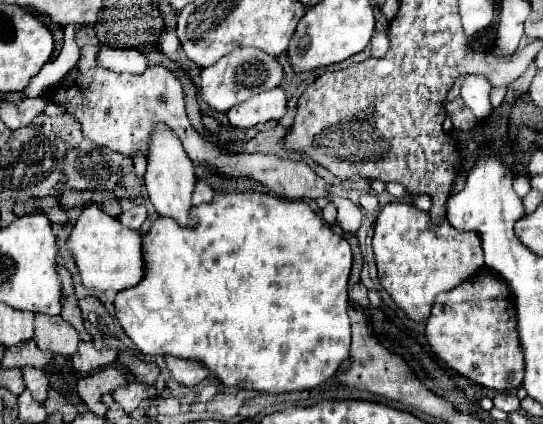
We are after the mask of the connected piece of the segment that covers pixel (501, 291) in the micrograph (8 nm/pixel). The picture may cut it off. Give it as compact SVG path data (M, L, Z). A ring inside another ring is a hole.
M473 274L467 282L435 298L425 336L433 352L461 376L493 390L513 390L523 382L523 354L515 326L515 308L507 286L493 276Z

